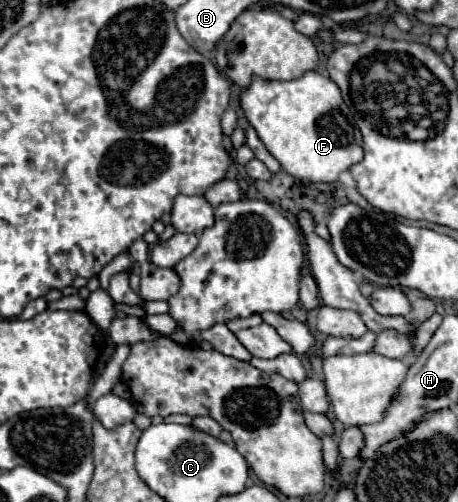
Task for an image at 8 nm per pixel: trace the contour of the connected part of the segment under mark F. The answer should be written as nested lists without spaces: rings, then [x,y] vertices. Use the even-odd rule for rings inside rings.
[[[307,71],[293,81],[253,77],[251,85],[241,93],[241,109],[267,151],[289,175],[301,181],[331,183],[341,171],[349,169],[351,163],[363,159],[361,131],[355,127],[355,119],[339,87],[317,71]]]

